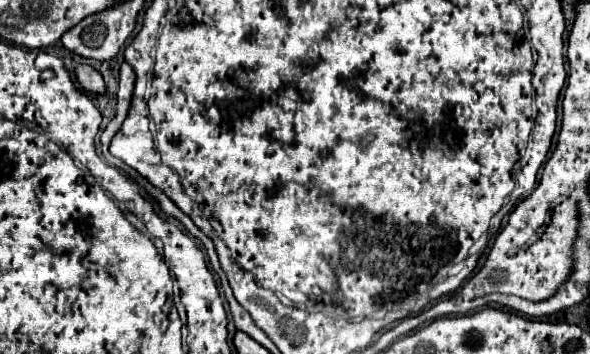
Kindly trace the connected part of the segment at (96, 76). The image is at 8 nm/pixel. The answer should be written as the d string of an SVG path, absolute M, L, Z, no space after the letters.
M77 66L75 74L77 74L77 80L79 80L83 90L93 92L97 96L105 94L105 82L97 70L93 70L91 66Z

